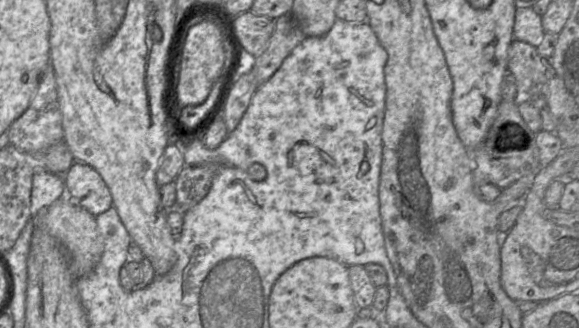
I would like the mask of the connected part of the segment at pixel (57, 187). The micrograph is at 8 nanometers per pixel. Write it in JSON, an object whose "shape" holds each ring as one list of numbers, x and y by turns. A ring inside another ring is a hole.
{"shape":[[37,173,33,176,31,191,31,214,33,218,41,208,61,198,66,198,64,176,51,173]]}

